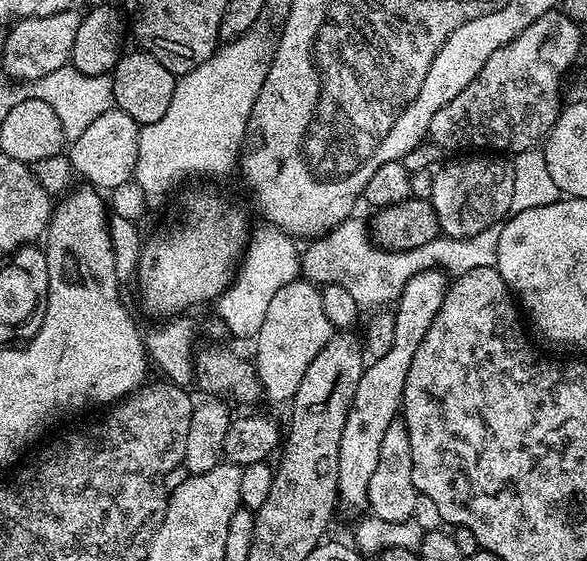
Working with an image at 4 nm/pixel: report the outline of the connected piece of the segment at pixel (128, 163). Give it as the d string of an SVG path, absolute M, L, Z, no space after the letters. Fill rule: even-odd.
M113 108L103 113L70 144L67 156L72 170L78 176L83 175L88 184L101 191L114 191L121 183L132 180L137 163L140 128L131 115L126 115L120 109Z

